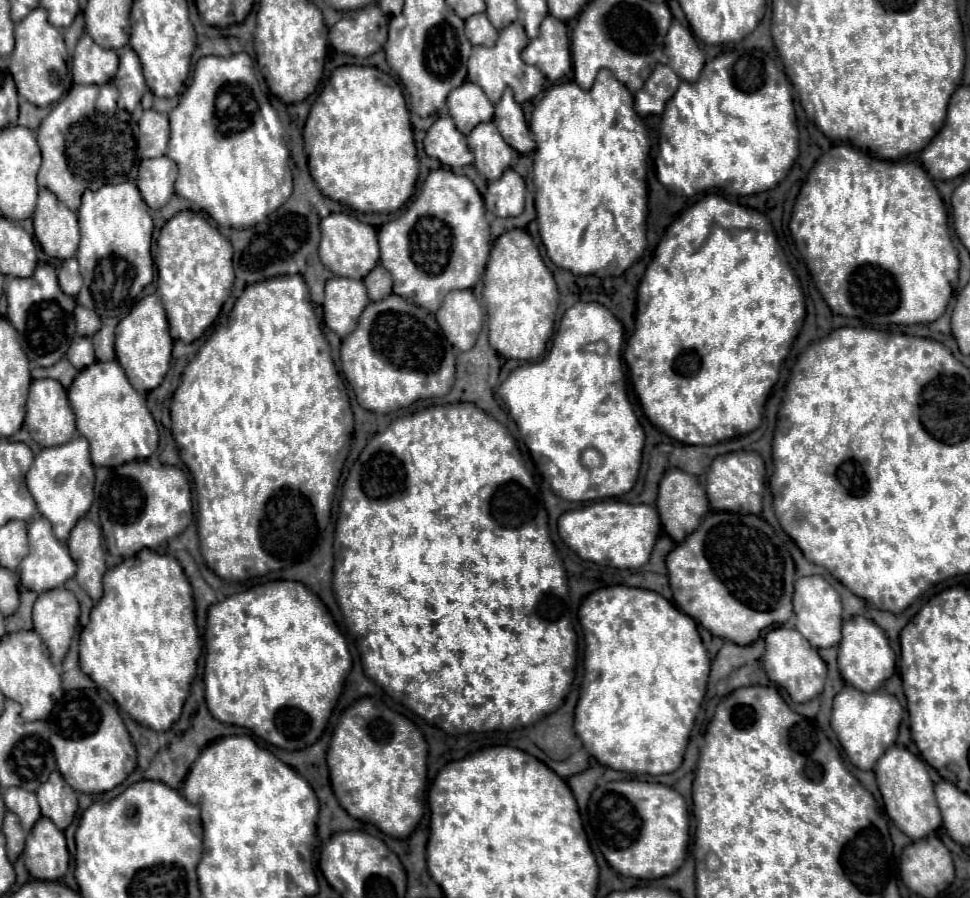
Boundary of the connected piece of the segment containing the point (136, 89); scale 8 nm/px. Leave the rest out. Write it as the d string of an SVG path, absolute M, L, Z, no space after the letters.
M127 48L119 60L121 60L119 72L113 82L121 94L121 100L119 100L121 108L125 108L127 112L133 112L135 106L141 102L141 96L147 88L143 70L141 70L141 62L139 62L137 54L133 54L131 48Z

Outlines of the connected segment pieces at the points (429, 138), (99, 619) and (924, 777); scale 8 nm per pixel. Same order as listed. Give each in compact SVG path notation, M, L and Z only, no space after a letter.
M447 114L439 116L433 122L423 144L427 156L437 158L449 168L461 168L473 162L473 152L469 150L465 136L455 128L453 118L449 118Z
M153 550L141 552L143 554L137 554L139 558L123 560L103 576L103 598L93 606L89 624L79 636L79 666L97 686L105 688L135 722L163 732L179 718L183 702L189 696L201 646L195 626L193 590L183 568L171 556L159 556Z
M891 746L877 760L873 768L879 792L883 796L887 816L897 824L897 828L913 840L921 840L941 826L941 812L933 798L933 782L929 778L925 762L903 746Z

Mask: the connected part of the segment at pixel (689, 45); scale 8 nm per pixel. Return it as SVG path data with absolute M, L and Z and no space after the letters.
M673 20L665 34L665 54L669 58L669 66L681 80L697 80L697 74L705 64L705 54L697 46L691 30L679 20Z

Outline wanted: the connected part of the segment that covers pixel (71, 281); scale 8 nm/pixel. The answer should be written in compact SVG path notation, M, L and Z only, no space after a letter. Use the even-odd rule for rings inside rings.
M69 258L59 268L59 286L67 296L77 296L81 288L81 274L75 258Z

